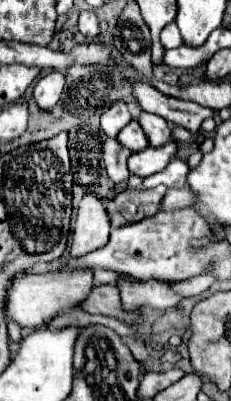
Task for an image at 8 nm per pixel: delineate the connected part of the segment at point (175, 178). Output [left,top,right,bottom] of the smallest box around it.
[144,159,190,189]

